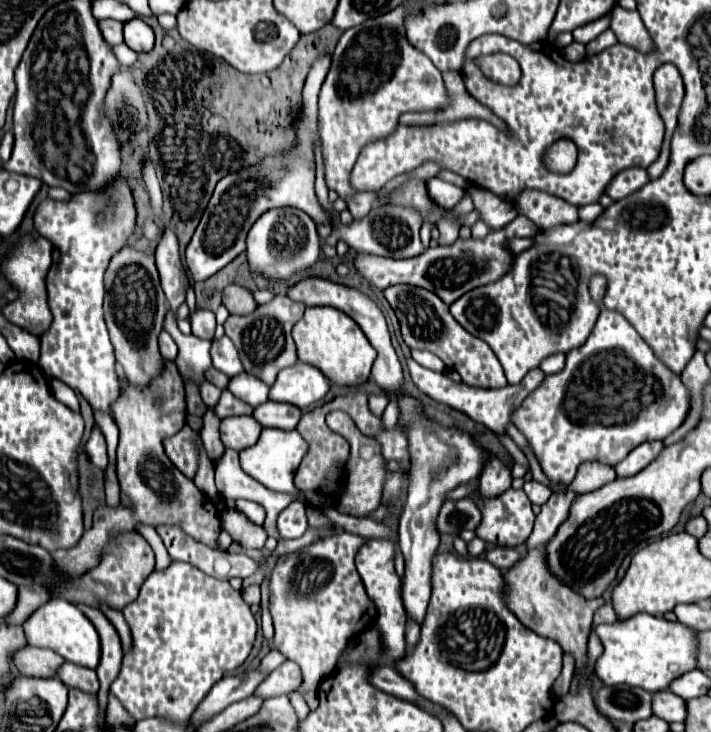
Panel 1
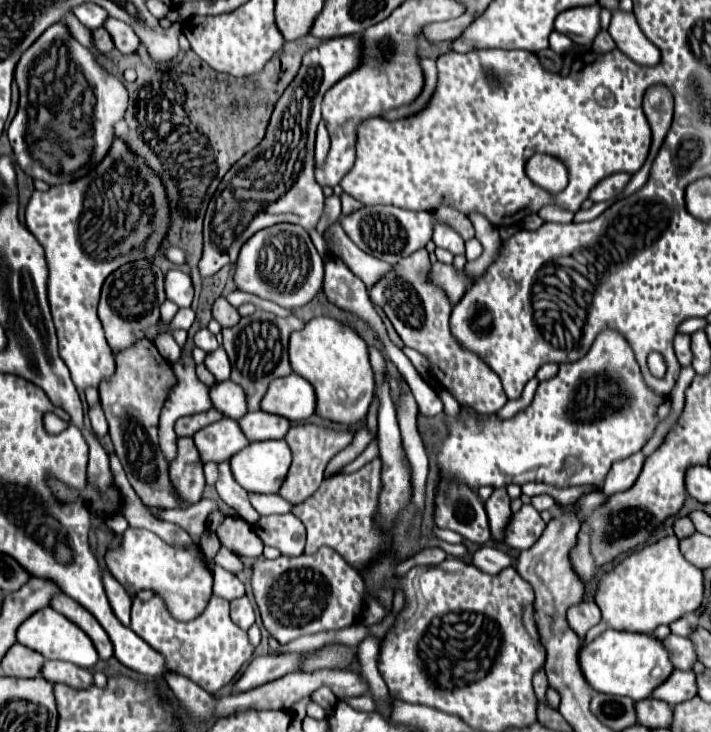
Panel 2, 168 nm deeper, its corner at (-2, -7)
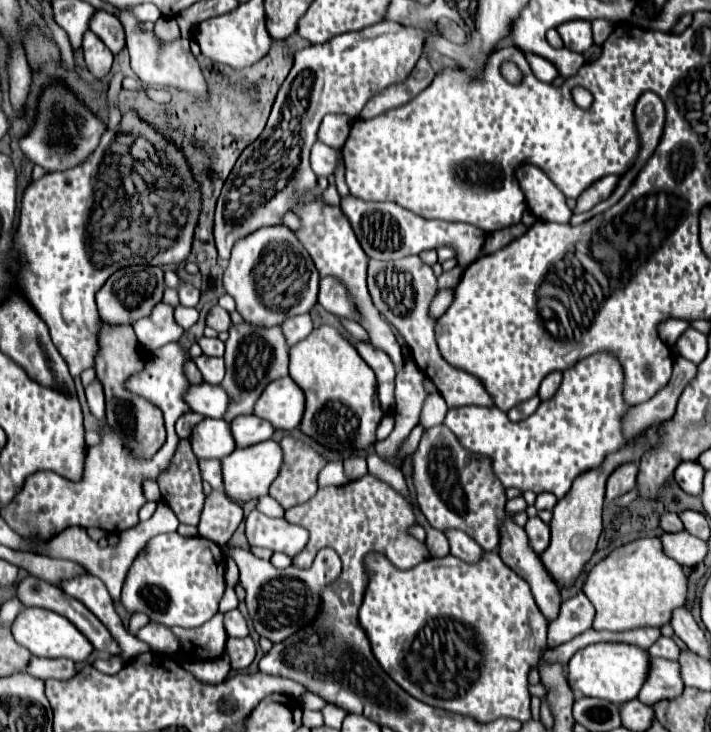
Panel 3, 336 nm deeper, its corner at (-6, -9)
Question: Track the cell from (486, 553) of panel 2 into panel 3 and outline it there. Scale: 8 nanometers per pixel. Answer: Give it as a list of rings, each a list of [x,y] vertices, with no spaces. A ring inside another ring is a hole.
[[[449,529],[449,531],[445,531],[445,535],[447,535],[447,539],[449,539],[449,547],[451,547],[451,555],[455,555],[455,557],[459,557],[459,559],[463,559],[463,561],[479,561],[481,559],[481,555],[483,555],[483,549],[469,537],[469,535],[465,535],[465,533],[461,533],[461,531],[453,531],[453,529]]]

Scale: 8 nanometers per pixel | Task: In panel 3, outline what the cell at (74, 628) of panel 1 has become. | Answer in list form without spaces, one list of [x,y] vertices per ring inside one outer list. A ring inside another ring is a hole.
[[[25,607],[17,615],[17,619],[13,621],[13,637],[35,657],[65,657],[71,661],[85,661],[93,651],[89,639],[69,619],[41,607]]]

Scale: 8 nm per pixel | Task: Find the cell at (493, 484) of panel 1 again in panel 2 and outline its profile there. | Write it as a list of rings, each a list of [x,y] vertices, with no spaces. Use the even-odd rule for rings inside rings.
[[[505,487],[495,489],[493,495],[485,501],[485,511],[489,515],[489,527],[491,527],[491,535],[493,539],[501,539],[503,537],[503,529],[509,523],[511,517],[511,509],[509,509],[509,495],[505,491]]]

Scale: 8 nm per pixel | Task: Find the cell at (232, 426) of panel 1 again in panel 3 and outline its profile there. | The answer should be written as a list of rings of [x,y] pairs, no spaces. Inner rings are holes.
[[[223,419],[199,421],[193,427],[189,441],[197,459],[223,459],[235,449],[229,423],[225,423]]]

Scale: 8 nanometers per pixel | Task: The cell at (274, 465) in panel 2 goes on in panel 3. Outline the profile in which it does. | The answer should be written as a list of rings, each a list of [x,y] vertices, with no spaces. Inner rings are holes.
[[[263,441],[245,449],[235,449],[229,457],[221,459],[225,495],[233,501],[251,501],[267,495],[267,489],[277,477],[281,463],[283,463],[283,451],[275,441]]]

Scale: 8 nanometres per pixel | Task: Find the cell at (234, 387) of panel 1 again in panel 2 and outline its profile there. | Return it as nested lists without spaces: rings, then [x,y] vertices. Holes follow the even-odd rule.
[[[233,381],[215,383],[211,387],[211,399],[213,407],[231,419],[241,419],[241,415],[247,413],[245,391],[241,391],[241,387],[237,387]]]

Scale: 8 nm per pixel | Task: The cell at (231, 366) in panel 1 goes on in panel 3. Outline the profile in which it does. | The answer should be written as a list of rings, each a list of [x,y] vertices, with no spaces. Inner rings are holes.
[[[201,355],[201,357],[193,359],[193,361],[199,367],[205,383],[219,385],[223,381],[223,375],[225,375],[225,363],[223,363],[223,359],[209,357],[209,355]]]

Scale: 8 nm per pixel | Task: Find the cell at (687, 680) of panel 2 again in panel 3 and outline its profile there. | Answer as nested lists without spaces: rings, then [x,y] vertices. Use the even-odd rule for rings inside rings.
[[[651,657],[651,659],[653,659],[653,671],[649,671],[649,677],[645,679],[645,685],[641,687],[637,699],[645,705],[653,705],[661,699],[679,697],[683,691],[679,665],[675,661],[665,661],[661,657]]]

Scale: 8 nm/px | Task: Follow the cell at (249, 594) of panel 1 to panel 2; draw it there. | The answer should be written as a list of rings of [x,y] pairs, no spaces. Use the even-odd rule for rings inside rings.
[[[239,597],[231,601],[231,619],[241,627],[249,629],[255,623],[255,609],[249,597]]]

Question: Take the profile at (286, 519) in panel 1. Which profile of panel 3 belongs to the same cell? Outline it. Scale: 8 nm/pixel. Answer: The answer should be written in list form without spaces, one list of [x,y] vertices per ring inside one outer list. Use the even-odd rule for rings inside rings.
[[[253,509],[245,519],[245,537],[249,547],[265,547],[295,557],[307,545],[309,533],[299,525],[267,517]]]

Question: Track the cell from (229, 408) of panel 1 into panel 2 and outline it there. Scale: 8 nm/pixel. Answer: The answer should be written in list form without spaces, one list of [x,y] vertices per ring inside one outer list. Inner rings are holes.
[[[209,409],[205,413],[197,413],[197,415],[187,415],[187,417],[177,419],[175,433],[177,433],[177,437],[191,437],[193,433],[197,433],[197,429],[203,429],[205,425],[221,421],[223,417],[225,415],[221,415],[221,411],[217,411],[217,409]]]

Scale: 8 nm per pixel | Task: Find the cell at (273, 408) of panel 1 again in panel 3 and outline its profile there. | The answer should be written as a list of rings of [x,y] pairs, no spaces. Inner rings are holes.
[[[241,415],[235,417],[229,423],[231,431],[233,431],[233,439],[237,447],[251,447],[255,443],[267,441],[273,435],[273,425],[269,425],[269,421],[263,421],[255,415]]]

